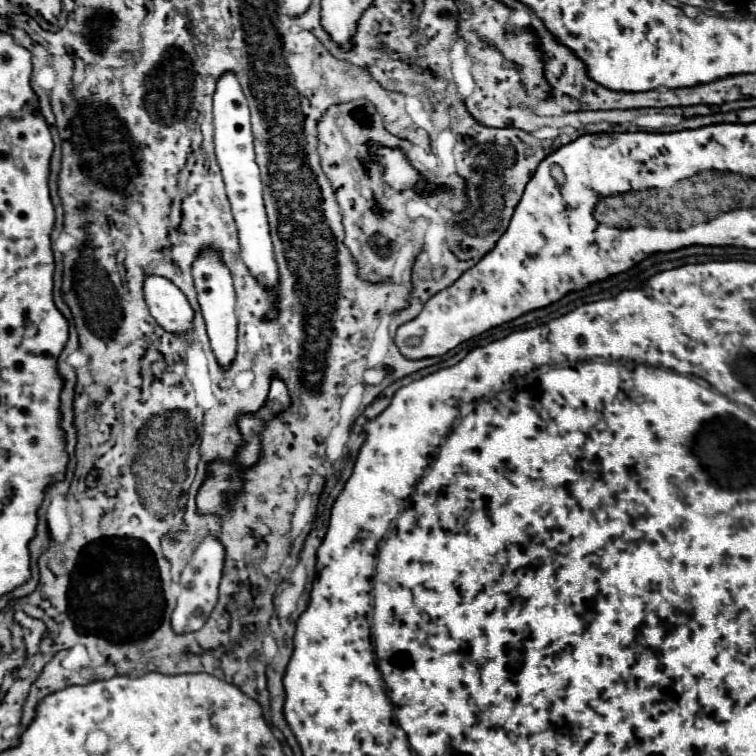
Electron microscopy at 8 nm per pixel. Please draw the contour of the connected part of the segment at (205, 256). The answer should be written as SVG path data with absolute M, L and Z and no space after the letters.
M214 246L200 248L200 252L196 254L194 264L192 264L192 276L194 276L194 286L196 286L196 292L198 292L202 316L206 320L212 350L214 350L214 354L216 354L216 358L222 366L230 366L230 362L236 354L236 326L238 326L238 320L236 320L236 314L234 314L236 296L234 296L230 270L222 262L220 250L214 248Z

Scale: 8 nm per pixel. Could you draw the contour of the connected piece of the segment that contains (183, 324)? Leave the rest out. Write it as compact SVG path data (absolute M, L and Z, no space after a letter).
M144 276L144 300L152 318L168 332L190 332L192 328L192 308L186 296L162 276Z

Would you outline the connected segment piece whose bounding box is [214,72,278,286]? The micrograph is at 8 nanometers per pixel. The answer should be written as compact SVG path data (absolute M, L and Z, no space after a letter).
M224 72L216 82L214 92L214 144L216 158L226 182L226 192L232 204L232 214L238 226L238 238L242 246L242 260L264 286L276 286L278 268L274 262L272 240L268 232L268 220L264 212L262 200L262 182L260 172L254 162L254 146L252 146L252 130L250 130L250 110L248 100L242 92L242 86L234 72Z

